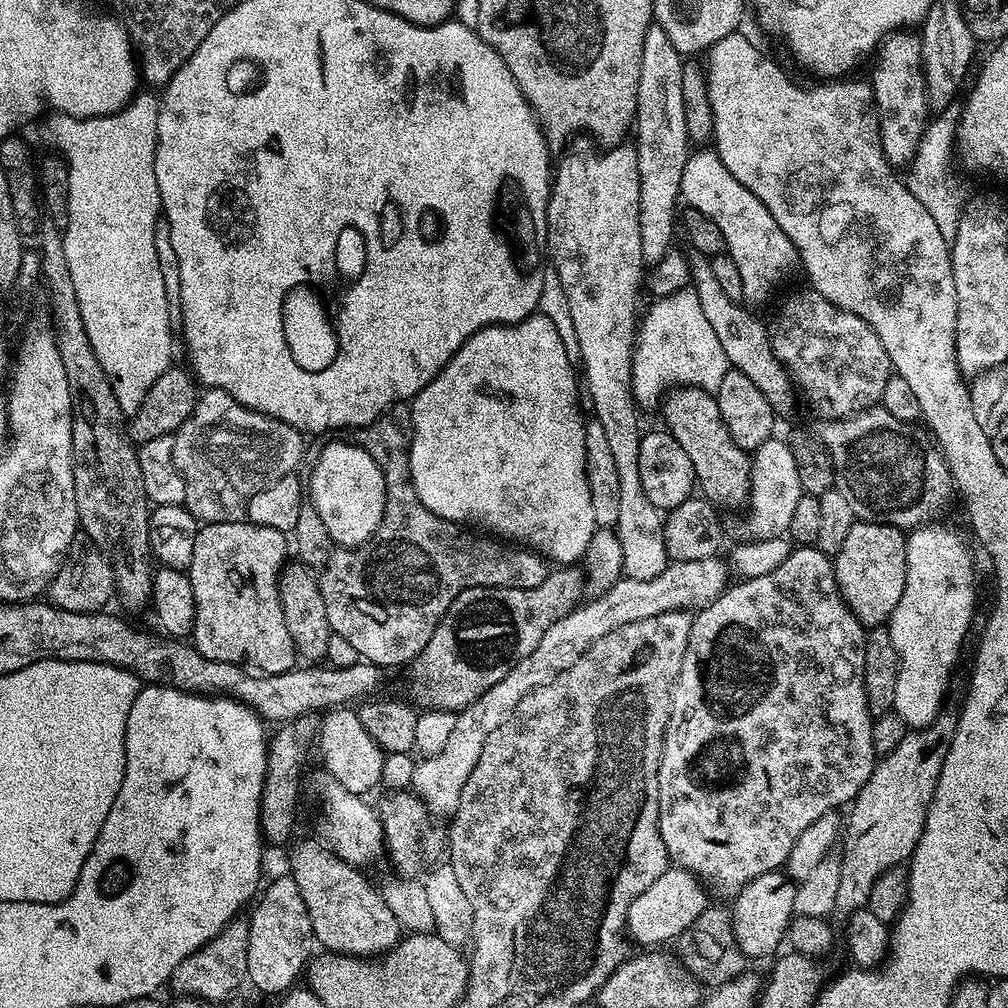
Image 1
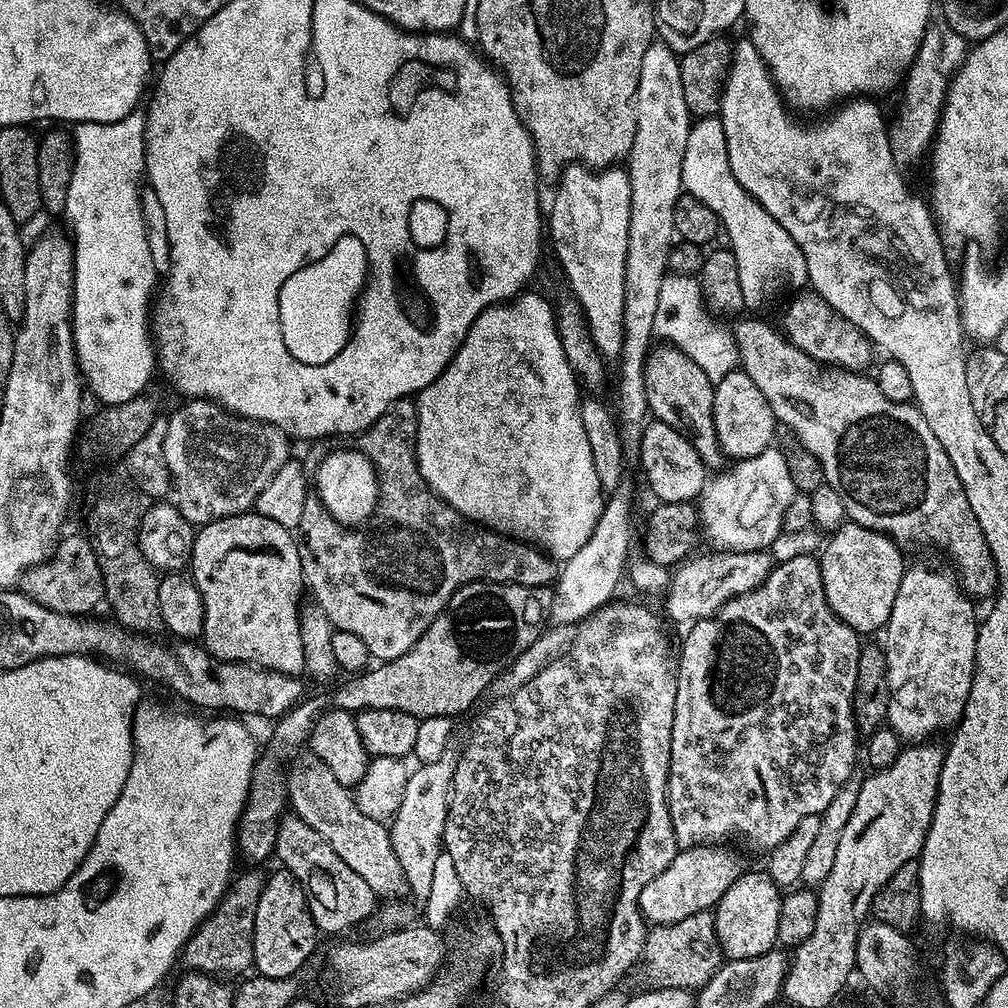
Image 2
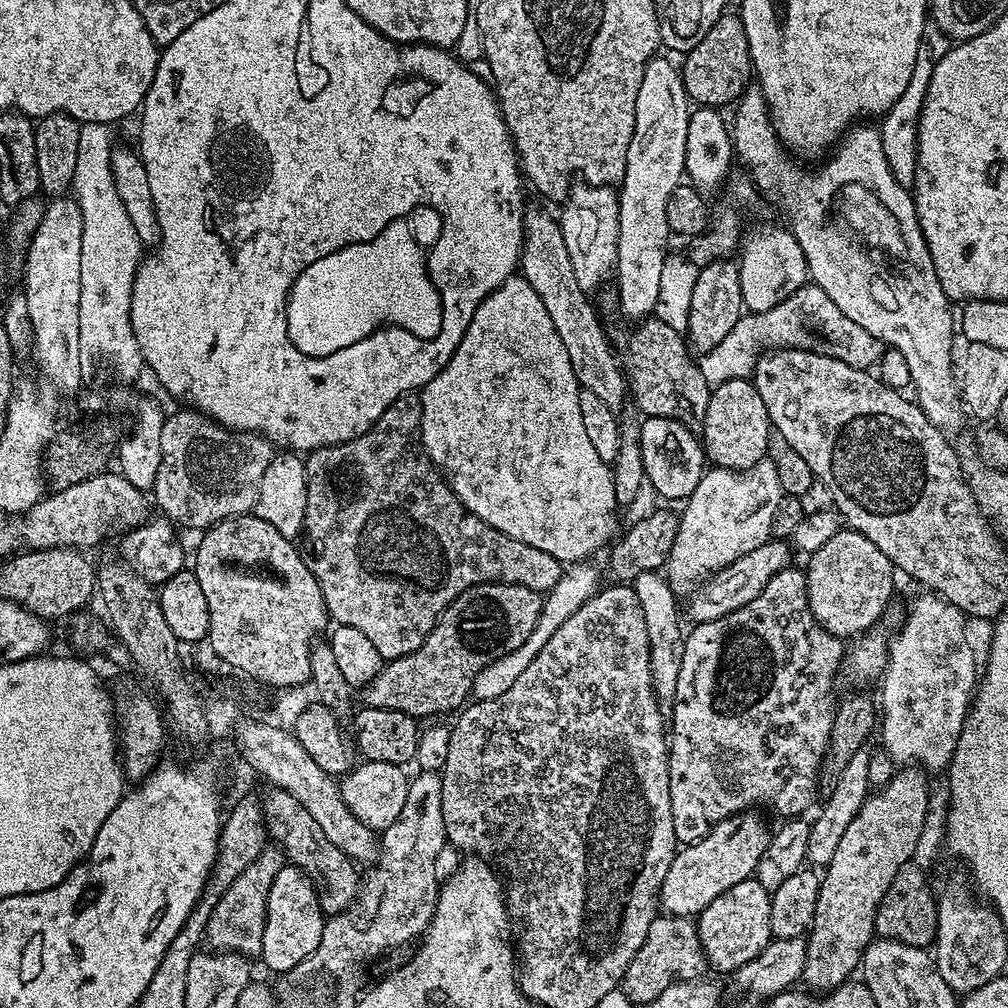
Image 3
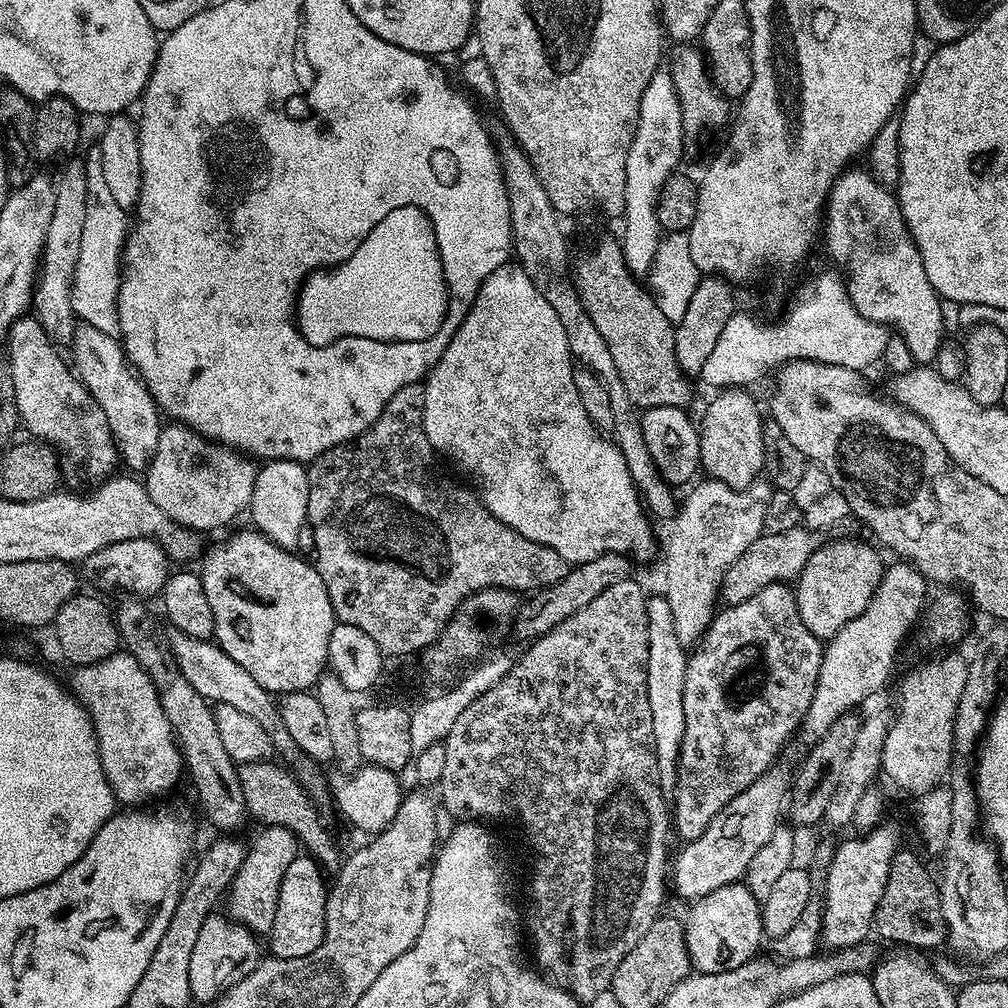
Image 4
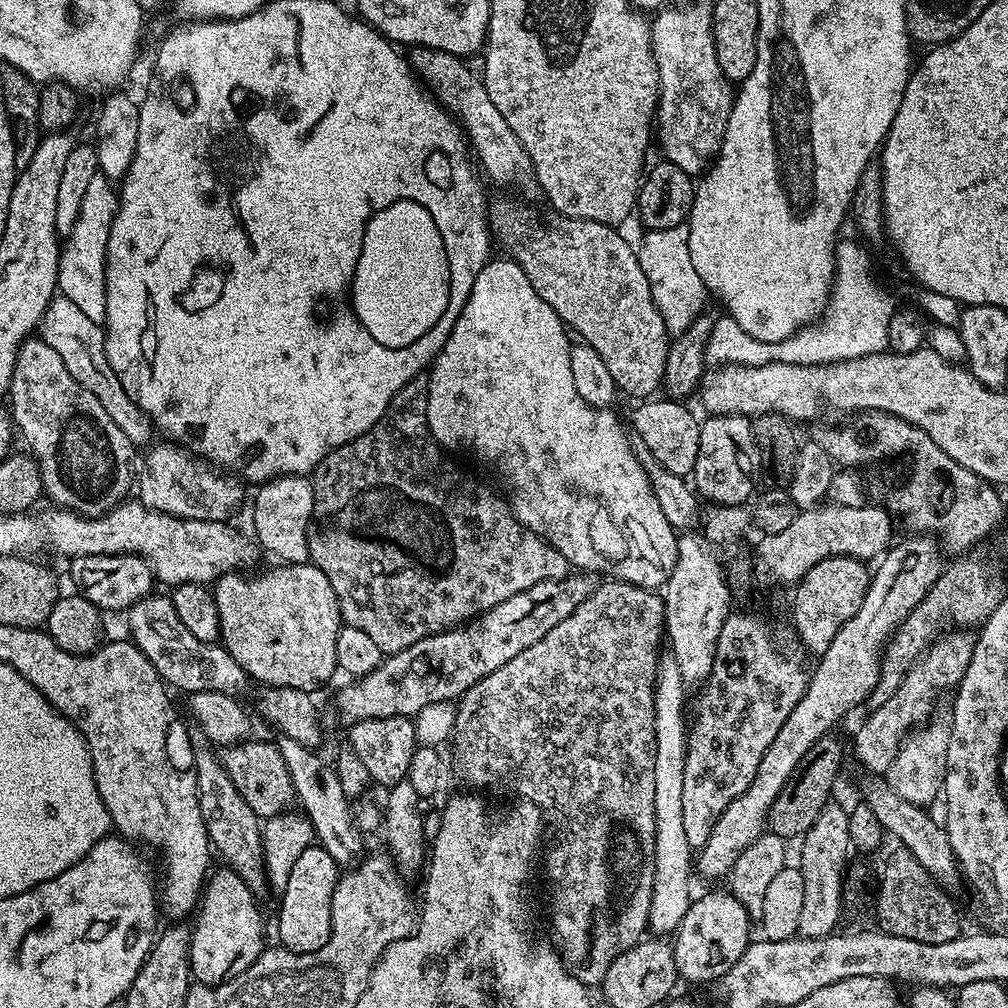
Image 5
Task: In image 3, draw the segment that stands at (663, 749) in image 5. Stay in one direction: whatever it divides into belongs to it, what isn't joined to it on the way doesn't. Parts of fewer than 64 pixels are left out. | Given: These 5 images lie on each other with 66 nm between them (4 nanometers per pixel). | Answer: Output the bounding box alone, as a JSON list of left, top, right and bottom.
[634,571,685,702]

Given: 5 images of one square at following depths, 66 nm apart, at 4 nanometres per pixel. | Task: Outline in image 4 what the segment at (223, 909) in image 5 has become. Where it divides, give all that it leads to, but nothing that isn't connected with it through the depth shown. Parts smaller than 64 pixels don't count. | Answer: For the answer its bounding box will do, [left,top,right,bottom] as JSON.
[190,914,262,1006]

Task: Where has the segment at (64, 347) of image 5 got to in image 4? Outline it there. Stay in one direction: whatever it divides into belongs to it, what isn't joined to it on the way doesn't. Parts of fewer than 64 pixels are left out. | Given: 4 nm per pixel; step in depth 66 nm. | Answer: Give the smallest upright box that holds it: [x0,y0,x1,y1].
[70,323,162,473]

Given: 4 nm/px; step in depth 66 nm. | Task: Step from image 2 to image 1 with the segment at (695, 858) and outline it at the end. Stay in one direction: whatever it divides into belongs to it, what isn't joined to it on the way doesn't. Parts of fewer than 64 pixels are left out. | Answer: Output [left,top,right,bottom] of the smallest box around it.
[625,866,708,948]

